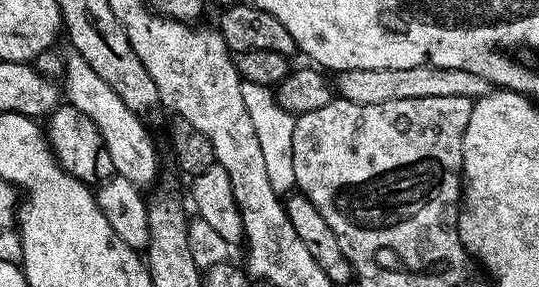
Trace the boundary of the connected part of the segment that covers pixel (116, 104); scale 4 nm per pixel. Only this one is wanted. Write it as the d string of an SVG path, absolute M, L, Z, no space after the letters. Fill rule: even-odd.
M69 54L65 60L65 84L63 80L63 96L68 103L75 106L75 110L83 110L95 126L99 126L99 134L107 146L107 154L111 154L111 162L116 175L127 178L136 188L148 189L148 184L157 180L157 171L161 168L161 160L157 157L157 144L153 136L141 125L142 117L133 112L95 70L91 70L82 56Z

